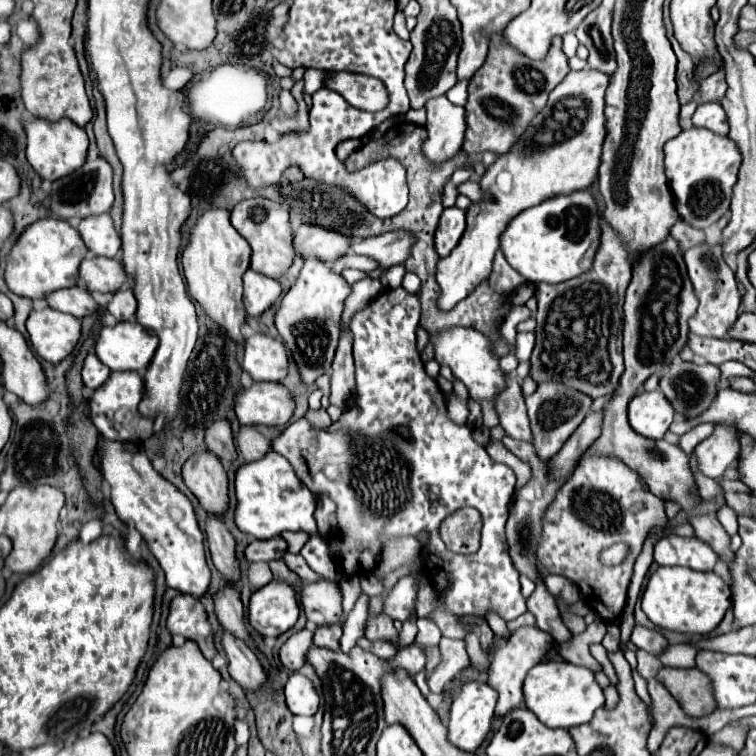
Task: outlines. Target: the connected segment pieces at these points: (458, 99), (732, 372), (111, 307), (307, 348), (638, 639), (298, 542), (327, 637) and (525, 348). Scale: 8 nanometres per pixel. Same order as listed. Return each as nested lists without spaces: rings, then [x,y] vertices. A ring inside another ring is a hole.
[[[458,82],[454,88],[450,88],[446,92],[446,97],[453,104],[464,107],[464,104],[466,104],[466,96],[468,96],[466,94],[466,86],[468,86],[468,82]]]
[[[724,362],[724,364],[720,364],[720,372],[722,372],[722,378],[720,378],[720,382],[722,382],[722,386],[728,386],[728,378],[730,376],[748,376],[748,378],[752,378],[752,370],[748,370],[748,366],[744,366],[744,364],[740,364],[740,362]]]
[[[122,288],[118,292],[114,292],[114,298],[108,302],[108,312],[116,318],[116,320],[134,320],[136,314],[136,298],[132,294],[132,288]]]
[[[306,260],[296,284],[284,294],[280,302],[274,324],[278,328],[278,334],[290,348],[304,384],[314,384],[316,378],[322,376],[332,364],[336,342],[340,336],[340,316],[348,294],[350,286],[340,274],[334,274],[320,260]]]
[[[638,624],[634,626],[630,640],[636,644],[636,648],[648,651],[655,656],[658,656],[668,646],[668,640],[660,632],[638,626]]]
[[[288,532],[288,534],[280,534],[280,536],[286,540],[288,552],[292,552],[292,554],[298,554],[308,540],[308,534],[300,534],[300,532]]]
[[[324,624],[314,628],[314,644],[324,648],[338,648],[338,640],[342,636],[340,624]]]
[[[518,332],[516,334],[516,358],[518,362],[526,362],[534,348],[534,332]]]

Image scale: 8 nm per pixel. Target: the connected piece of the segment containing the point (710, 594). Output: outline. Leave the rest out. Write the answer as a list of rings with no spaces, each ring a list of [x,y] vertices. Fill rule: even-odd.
[[[660,566],[642,594],[644,614],[660,628],[684,634],[708,634],[730,608],[730,586],[716,572],[696,572],[686,566]]]

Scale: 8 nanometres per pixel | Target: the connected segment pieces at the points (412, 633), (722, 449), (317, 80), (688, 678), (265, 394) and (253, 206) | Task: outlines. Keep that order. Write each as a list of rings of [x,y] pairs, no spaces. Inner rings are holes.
[[[413,613],[409,620],[405,621],[402,625],[402,630],[399,634],[400,636],[400,646],[399,648],[405,648],[409,646],[414,641],[416,634],[418,632],[417,622],[418,616]]]
[[[720,424],[716,426],[710,438],[706,438],[696,446],[694,450],[696,466],[704,476],[718,480],[724,476],[726,468],[732,462],[736,462],[740,444],[738,444],[738,434],[734,430],[736,430],[734,426]]]
[[[306,68],[306,72],[304,72],[304,90],[308,94],[314,94],[318,88],[322,88],[322,82],[324,82],[326,76],[328,76],[328,72]]]
[[[662,668],[658,672],[658,682],[662,682],[670,694],[678,700],[686,716],[702,718],[714,710],[712,690],[708,690],[708,678],[696,668]]]
[[[254,382],[250,388],[240,388],[234,398],[240,424],[284,426],[294,412],[292,394],[278,382]]]
[[[266,198],[244,200],[234,206],[230,222],[238,230],[238,234],[248,240],[252,248],[250,268],[254,272],[260,272],[270,278],[280,278],[282,274],[286,274],[286,270],[294,260],[294,246],[292,246],[292,230],[288,226],[288,210],[280,202],[272,202]]]

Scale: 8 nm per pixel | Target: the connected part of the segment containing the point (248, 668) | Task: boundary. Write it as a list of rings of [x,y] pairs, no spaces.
[[[222,628],[222,646],[228,658],[230,676],[244,690],[256,690],[260,684],[264,684],[266,672],[256,654],[240,638],[232,636],[232,632],[226,628]]]

